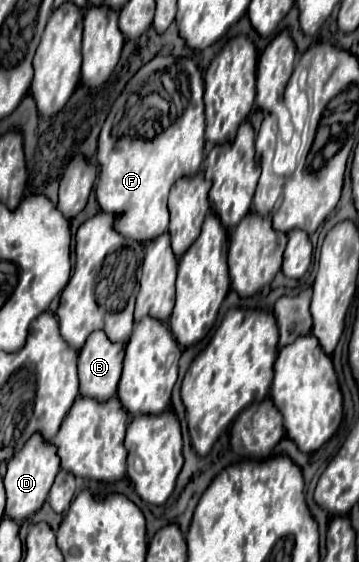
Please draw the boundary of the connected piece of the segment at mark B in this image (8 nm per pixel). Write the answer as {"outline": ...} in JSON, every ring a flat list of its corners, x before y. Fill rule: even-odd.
{"outline":[[94,330,78,356,80,394,100,402,114,396,122,372,122,358,124,344,110,342,102,330]]}

